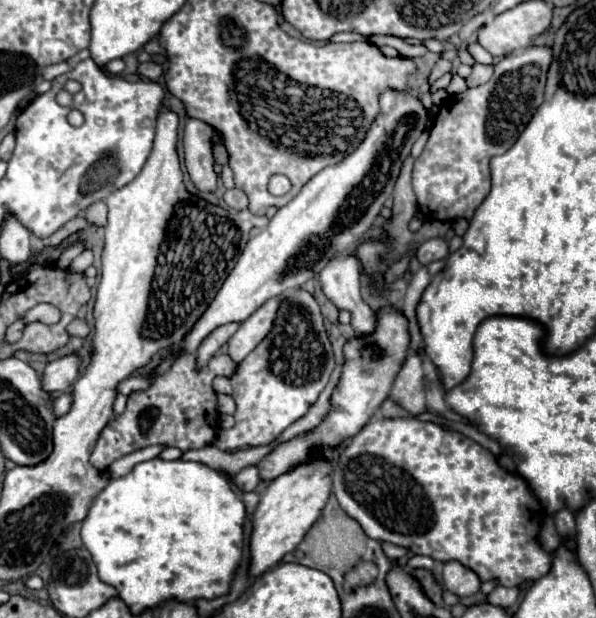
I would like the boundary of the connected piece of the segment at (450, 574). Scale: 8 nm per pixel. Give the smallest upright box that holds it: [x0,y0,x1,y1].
[443,560,481,598]

